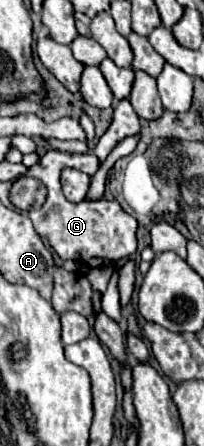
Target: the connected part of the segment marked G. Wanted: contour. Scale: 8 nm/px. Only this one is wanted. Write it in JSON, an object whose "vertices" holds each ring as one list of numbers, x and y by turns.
{"vertices":[[47,151,37,165,31,167,31,177,39,179,47,187,47,201,43,203,41,209,29,211,29,219,33,221,35,231,49,241,49,245,55,249,55,253,61,259,71,259,71,261,107,261,109,265,125,259,135,253,137,249,137,219,125,213,117,201,83,200,81,203,69,203,61,191,61,171,65,167,79,169,87,175,95,175,99,169,99,161,95,155,69,155,61,151]]}

